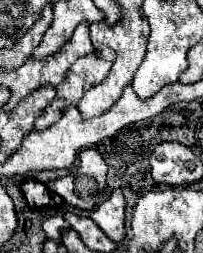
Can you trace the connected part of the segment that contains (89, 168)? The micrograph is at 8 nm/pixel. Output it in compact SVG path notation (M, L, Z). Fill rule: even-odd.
M85 149L79 153L79 163L69 175L49 181L47 187L57 193L67 205L91 211L101 201L101 191L105 189L107 165L99 151Z

